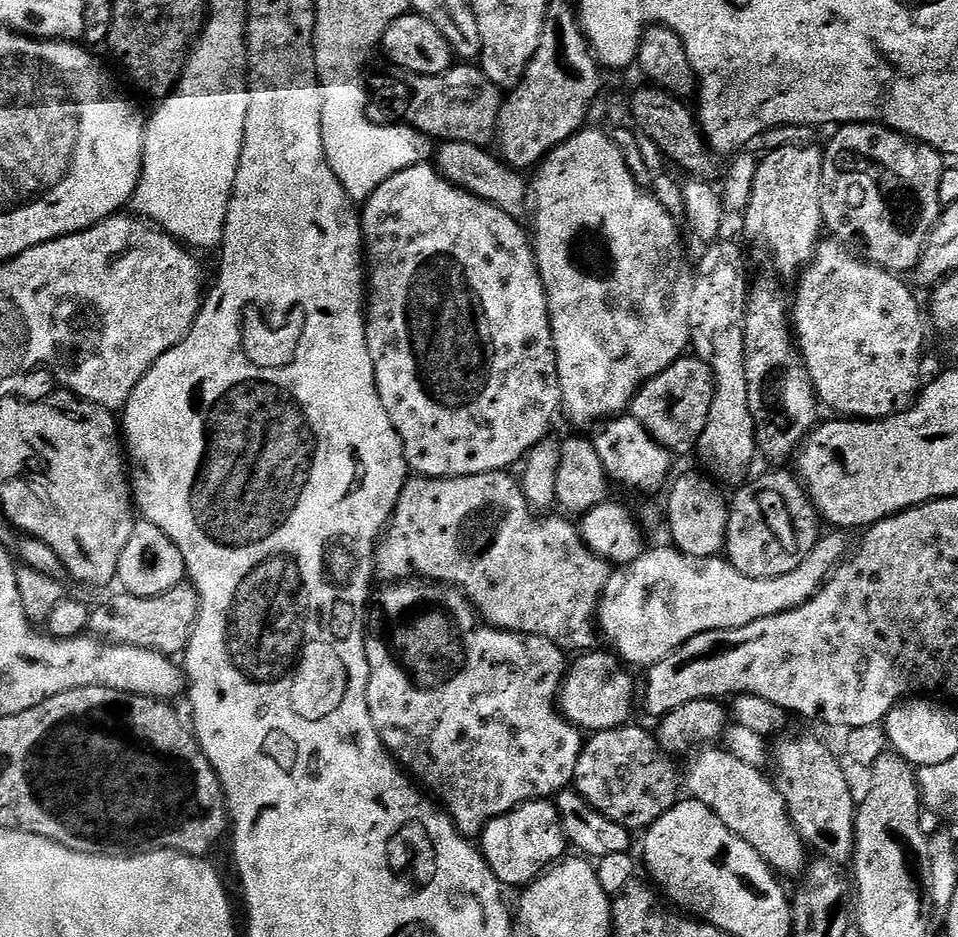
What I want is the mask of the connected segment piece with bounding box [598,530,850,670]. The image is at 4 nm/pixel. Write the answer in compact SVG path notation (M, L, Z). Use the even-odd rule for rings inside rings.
M832 530L821 535L820 541L806 554L806 558L790 574L778 574L778 578L750 578L742 574L727 558L719 555L690 557L680 552L675 546L668 548L649 547L633 564L613 571L603 597L598 605L598 628L609 640L611 651L625 665L637 664L641 670L647 670L653 664L662 662L678 646L690 642L703 632L710 630L726 630L738 626L750 626L750 622L758 622L758 618L770 618L770 614L782 614L786 610L794 610L802 606L820 587L828 581L837 566L844 563L849 555L849 533L844 530Z

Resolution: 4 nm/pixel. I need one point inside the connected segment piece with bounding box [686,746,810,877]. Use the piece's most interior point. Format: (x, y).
(752, 807)

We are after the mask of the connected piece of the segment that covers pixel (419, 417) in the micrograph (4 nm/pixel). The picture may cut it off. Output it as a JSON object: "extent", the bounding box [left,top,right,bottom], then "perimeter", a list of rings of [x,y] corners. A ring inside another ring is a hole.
{"extent":[362,163,561,476],"perimeter":[[[431,163],[415,164],[406,170],[402,170],[398,174],[394,174],[390,178],[386,178],[386,182],[382,182],[382,186],[378,186],[378,190],[374,190],[374,194],[369,200],[363,201],[362,204],[362,227],[364,229],[364,251],[366,253],[366,268],[370,275],[366,280],[366,342],[370,350],[370,362],[374,366],[374,378],[376,379],[376,389],[382,398],[382,406],[386,406],[386,414],[390,414],[390,422],[394,426],[394,430],[400,436],[400,441],[404,447],[404,457],[408,460],[409,469],[418,476],[473,476],[474,474],[486,474],[487,472],[502,472],[511,469],[511,464],[519,465],[524,457],[528,455],[528,451],[549,435],[548,432],[552,428],[552,419],[558,416],[561,411],[560,407],[560,383],[558,382],[558,366],[556,365],[556,351],[554,350],[554,342],[552,341],[552,319],[548,313],[548,295],[544,289],[544,283],[540,277],[540,271],[536,265],[536,253],[534,251],[533,241],[524,233],[524,228],[520,225],[521,221],[515,216],[506,214],[502,210],[498,210],[498,206],[494,206],[490,202],[486,202],[482,198],[478,198],[474,194],[470,194],[466,190],[462,190],[458,186],[454,186],[445,178],[440,169]]]}

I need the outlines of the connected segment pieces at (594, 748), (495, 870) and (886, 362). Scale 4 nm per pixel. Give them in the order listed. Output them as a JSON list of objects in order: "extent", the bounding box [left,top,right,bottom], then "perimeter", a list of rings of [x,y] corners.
[{"extent":[574,727,682,830],"perimeter":[[[632,727],[593,732],[583,741],[574,790],[610,822],[629,830],[647,830],[681,799],[682,780],[676,777],[673,757],[660,747],[655,735]]]},{"extent":[478,799,566,889],"perimeter":[[[551,799],[531,800],[506,812],[495,816],[485,826],[478,837],[478,847],[490,870],[509,889],[523,889],[536,880],[543,872],[547,872],[553,864],[565,859],[566,839],[564,827],[560,824],[560,815]]]},{"extent":[794,238,926,420],"perimeter":[[[824,238],[821,239],[820,243],[816,246],[816,253],[812,256],[811,262],[808,264],[807,268],[800,273],[798,277],[798,283],[800,285],[796,288],[796,296],[794,292],[794,332],[798,337],[798,347],[800,350],[800,355],[804,358],[804,367],[807,368],[810,378],[812,379],[812,385],[816,391],[816,399],[825,409],[833,408],[833,413],[839,414],[844,418],[855,418],[857,420],[885,420],[888,416],[896,416],[900,412],[904,412],[907,408],[911,408],[914,403],[914,397],[921,391],[922,379],[920,380],[920,359],[924,356],[924,320],[926,324],[926,316],[922,311],[920,313],[920,304],[916,301],[916,296],[903,284],[901,277],[894,272],[887,272],[885,268],[879,268],[876,264],[869,264],[867,260],[860,259],[852,249],[847,248],[844,244],[841,244],[839,240],[835,238]]]}]

